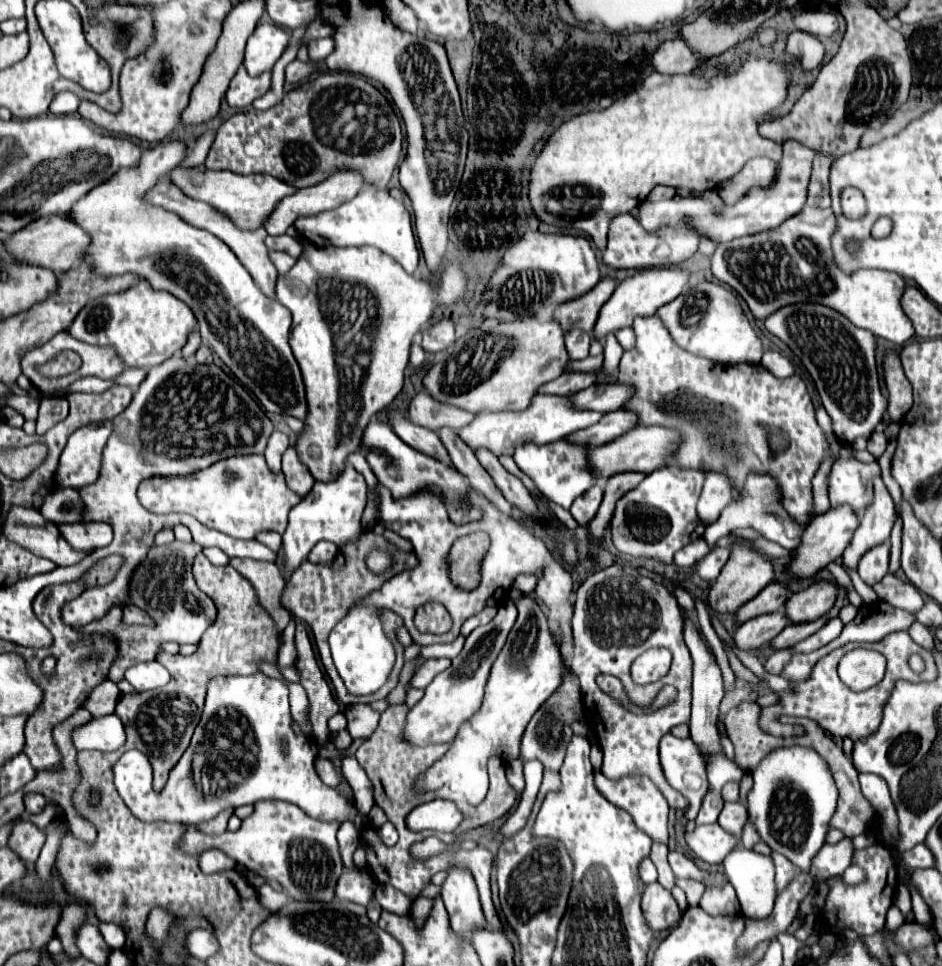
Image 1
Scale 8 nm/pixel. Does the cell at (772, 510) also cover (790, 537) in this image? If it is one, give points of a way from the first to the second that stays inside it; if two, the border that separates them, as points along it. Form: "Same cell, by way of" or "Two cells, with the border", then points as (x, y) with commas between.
Same cell, by way of (783, 516)

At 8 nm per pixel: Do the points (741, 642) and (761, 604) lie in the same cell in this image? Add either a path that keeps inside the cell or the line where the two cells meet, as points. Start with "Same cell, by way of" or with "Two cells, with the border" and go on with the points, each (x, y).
Two cells, with the border (739, 626), (741, 626), (742, 623), (746, 623), (746, 621), (753, 619), (754, 617), (759, 617), (760, 615), (783, 612)

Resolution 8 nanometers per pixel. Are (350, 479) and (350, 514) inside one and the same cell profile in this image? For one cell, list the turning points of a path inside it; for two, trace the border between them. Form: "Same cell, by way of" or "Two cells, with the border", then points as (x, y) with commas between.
Same cell, by way of (349, 502)

